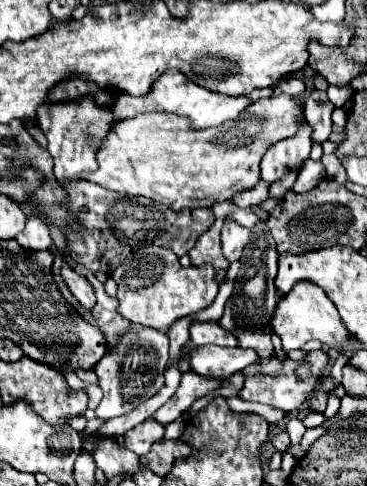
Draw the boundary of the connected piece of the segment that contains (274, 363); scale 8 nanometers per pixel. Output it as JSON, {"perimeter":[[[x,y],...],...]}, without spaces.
{"perimeter":[[[273,356],[273,358],[267,358],[267,360],[263,360],[261,364],[251,364],[251,366],[247,366],[247,368],[245,368],[245,376],[249,376],[249,374],[255,374],[255,372],[279,374],[279,370],[281,370],[281,360]]]}

